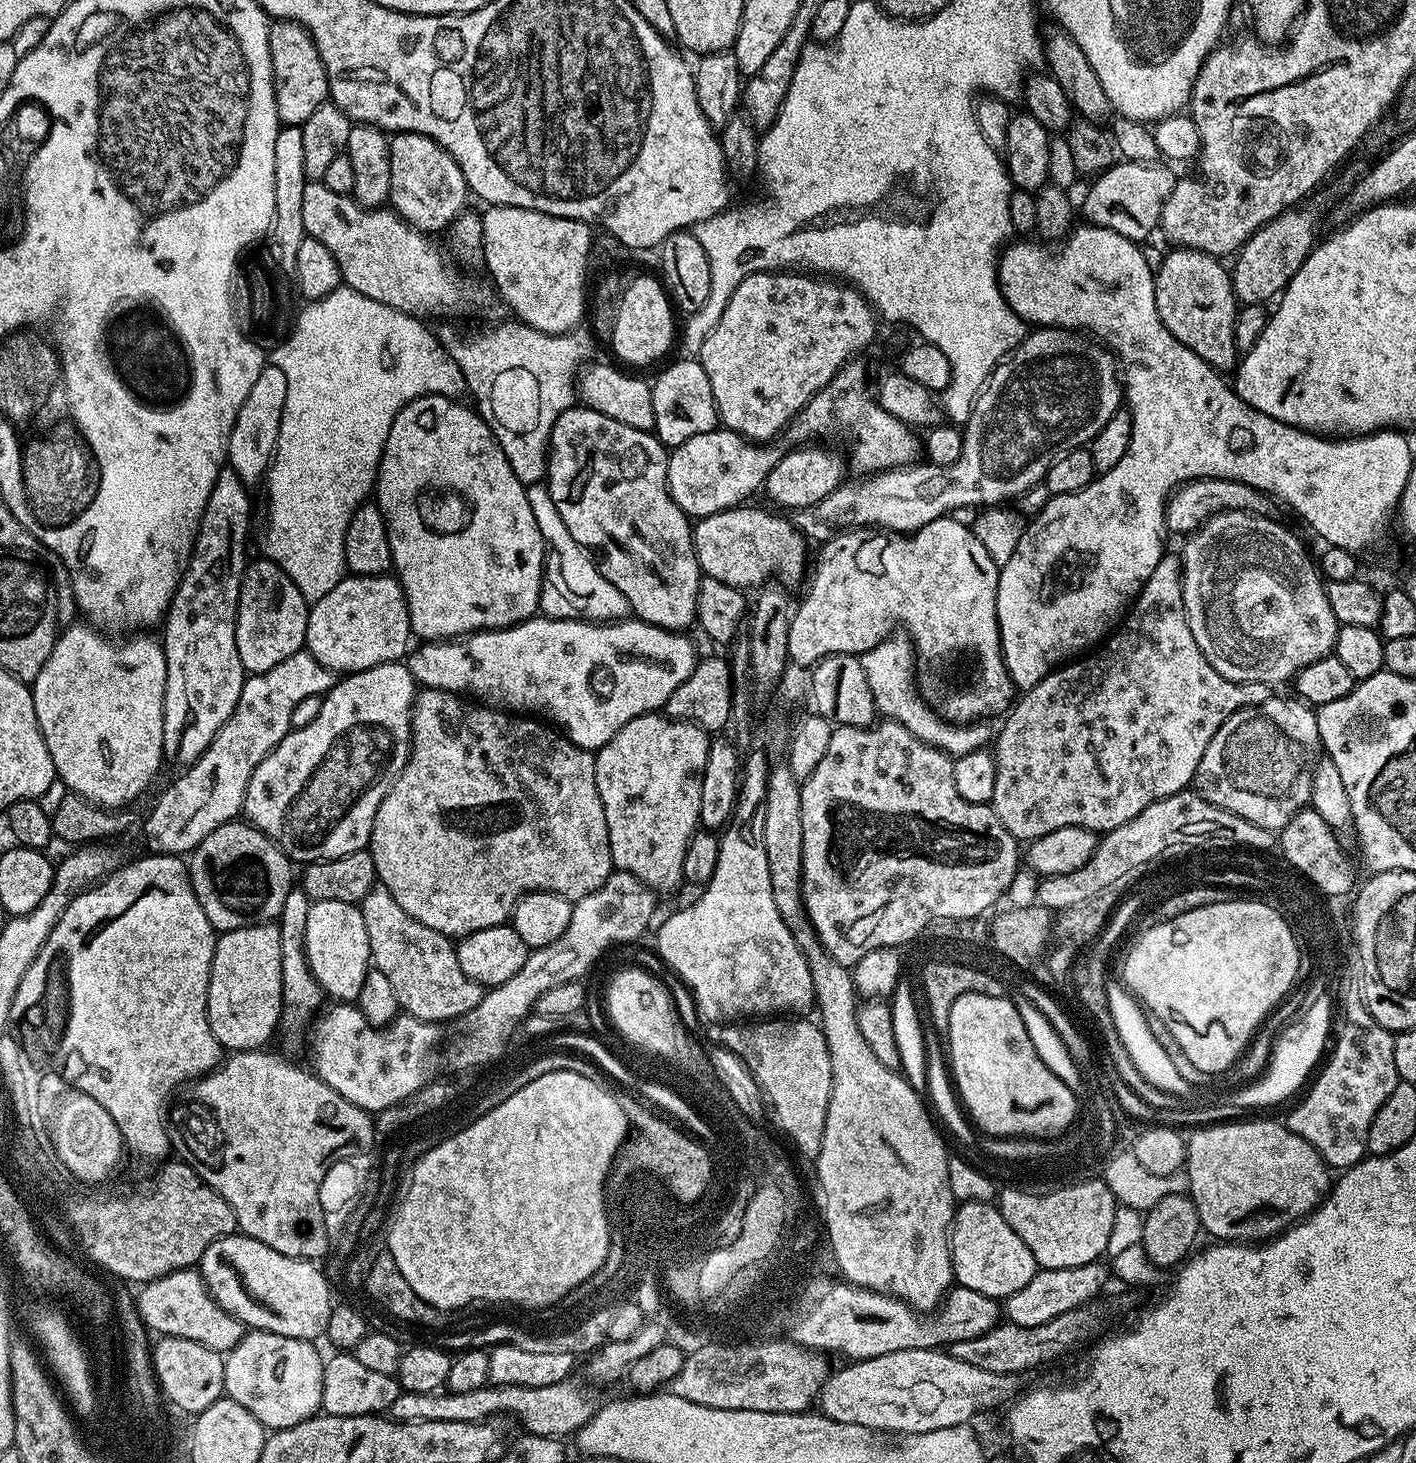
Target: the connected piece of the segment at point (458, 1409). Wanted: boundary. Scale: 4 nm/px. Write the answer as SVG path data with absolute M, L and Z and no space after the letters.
M571 1379L561 1381L554 1386L506 1386L492 1384L478 1390L466 1390L466 1394L441 1390L414 1394L401 1391L390 1410L393 1420L403 1420L406 1424L414 1424L417 1420L426 1422L481 1422L491 1421L491 1416L513 1416L524 1427L523 1431L530 1435L541 1435L544 1438L559 1440L572 1438L579 1428L586 1426L596 1413L598 1399L591 1392L593 1389L579 1388Z

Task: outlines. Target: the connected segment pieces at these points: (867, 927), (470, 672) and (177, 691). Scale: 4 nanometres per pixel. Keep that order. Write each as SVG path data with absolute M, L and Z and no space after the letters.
M884 718L879 722L873 723L867 728L859 728L858 726L833 727L832 733L830 734L830 747L826 749L826 754L822 758L822 762L818 762L818 766L814 766L814 770L809 774L807 780L801 783L802 890L804 891L804 908L808 912L808 921L812 924L812 929L815 930L816 937L820 939L821 946L826 949L839 964L854 966L866 954L870 954L870 950L878 950L879 948L896 948L897 946L901 946L900 944L910 943L914 938L916 940L927 925L934 923L936 920L954 919L956 916L971 915L971 912L973 911L985 909L987 905L994 906L1005 899L1008 887L1014 880L1016 873L1022 868L1021 845L1018 843L1016 837L1010 834L1010 830L1006 830L1006 826L1002 826L1002 818L998 818L998 814L992 809L991 803L979 804L978 802L966 802L966 798L962 798L962 794L958 794L958 786L954 784L954 766L952 765L952 762L953 757L942 751L941 748L935 748L926 742L922 742L918 738L914 738L914 734L910 734L910 730L906 730L906 726L902 726L898 722Z
M537 614L521 624L496 628L493 632L472 632L454 640L417 643L409 651L406 663L417 685L467 694L487 707L509 714L531 714L541 721L551 722L571 744L599 750L622 730L622 726L626 726L626 722L663 709L670 694L690 678L697 666L698 655L688 634L659 628L645 620L552 620Z
M231 466L221 468L210 490L206 510L200 516L200 529L196 532L192 557L188 559L180 585L172 596L172 607L162 621L162 643L166 658L164 754L169 761L173 760L179 766L193 764L208 749L210 742L214 742L214 734L218 734L218 730L230 718L234 706L238 706L238 694L242 694L246 679L236 645L236 607L240 597L240 580L246 567L244 543L248 540L248 515L252 512L247 491L249 489L244 481L238 478Z

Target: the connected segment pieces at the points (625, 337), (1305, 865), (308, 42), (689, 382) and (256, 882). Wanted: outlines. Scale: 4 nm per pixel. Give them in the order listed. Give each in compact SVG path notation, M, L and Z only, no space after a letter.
M640 276L637 280L627 281L610 341L610 347L616 351L615 359L625 360L625 362L620 361L625 365L652 364L655 360L662 359L672 344L674 305L665 285L657 277L656 280L652 276Z
M1305 810L1297 814L1278 833L1278 848L1285 860L1325 897L1344 896L1352 888L1352 864L1340 849L1337 833L1322 820L1317 812Z
M273 19L268 25L268 37L278 118L281 125L303 125L304 120L329 99L328 75L318 54L318 46L310 33L293 20Z
M684 358L676 360L669 368L664 368L651 381L652 397L654 398L654 434L663 442L664 447L671 450L682 446L686 438L694 438L694 434L706 434L720 424L720 415L714 402L714 390L710 390L710 378L706 378L706 370L699 359Z
M247 822L223 824L214 830L214 834L206 834L206 838L202 838L202 842L187 857L186 863L192 893L198 898L202 910L206 910L206 918L210 918L217 933L275 921L282 910L282 902L286 902L286 894L294 887L293 861L271 838Z

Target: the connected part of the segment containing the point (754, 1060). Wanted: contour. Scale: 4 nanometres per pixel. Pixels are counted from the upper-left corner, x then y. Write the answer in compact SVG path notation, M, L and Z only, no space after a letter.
M760 1018L755 1022L725 1023L719 1032L719 1043L730 1049L748 1067L748 1073L760 1085L761 1093L772 1103L777 1126L792 1139L793 1146L802 1155L816 1157L826 1130L826 1110L830 1106L832 1093L830 1050L826 1046L826 1038L819 1023L812 1021L811 1024L808 1018Z

